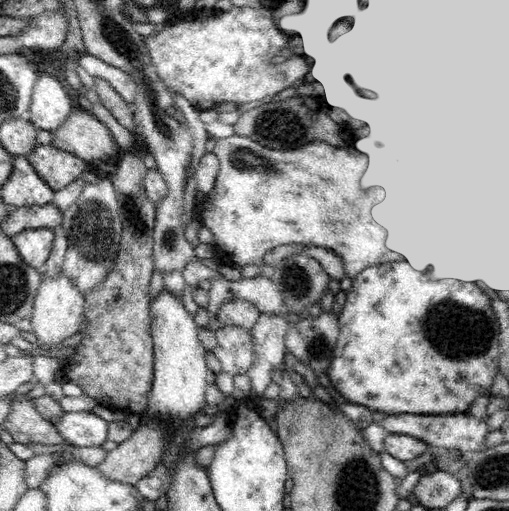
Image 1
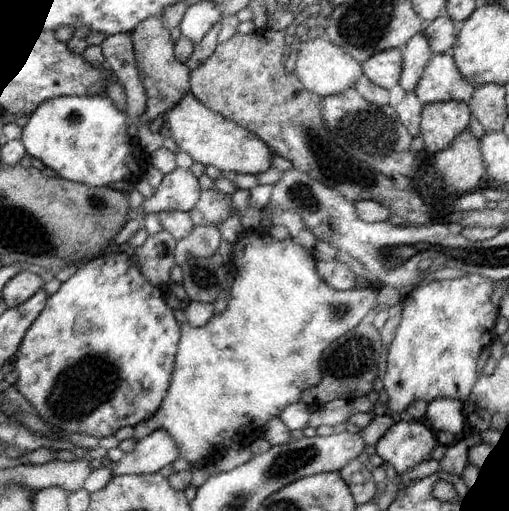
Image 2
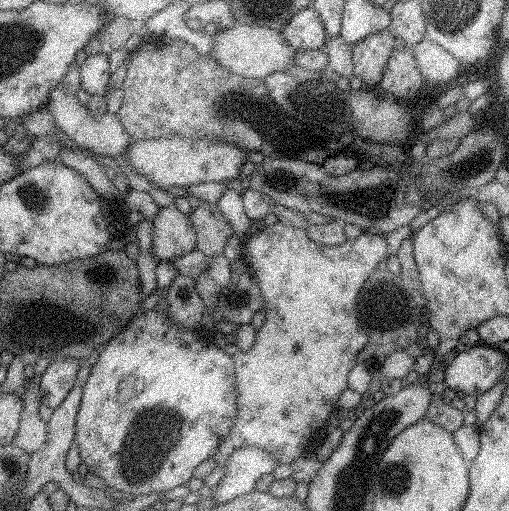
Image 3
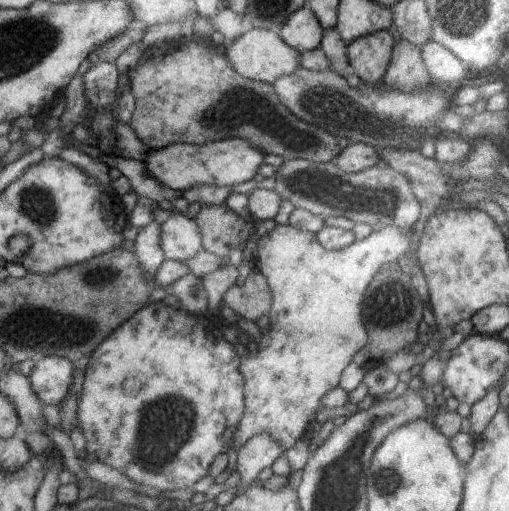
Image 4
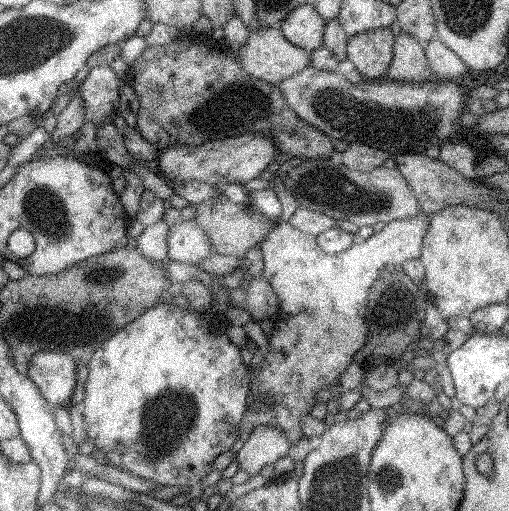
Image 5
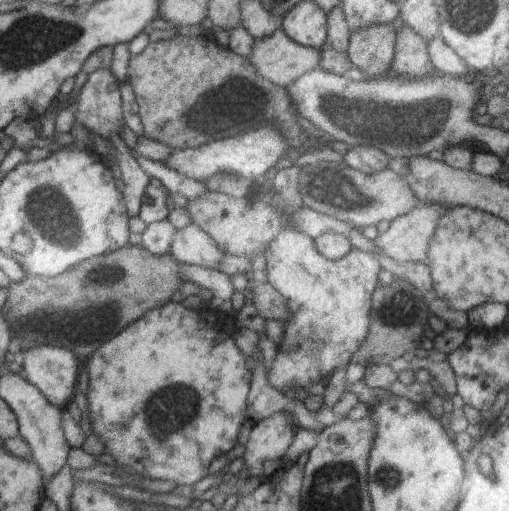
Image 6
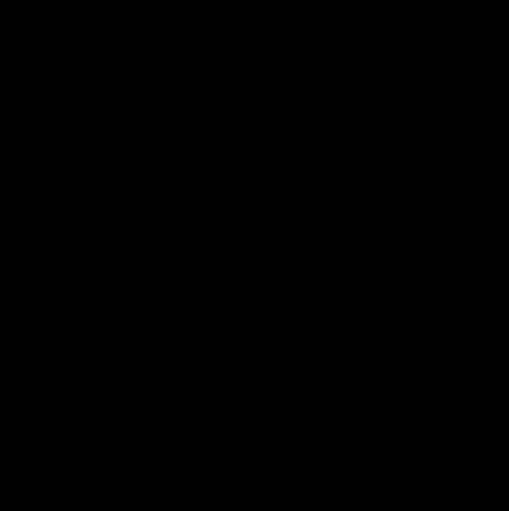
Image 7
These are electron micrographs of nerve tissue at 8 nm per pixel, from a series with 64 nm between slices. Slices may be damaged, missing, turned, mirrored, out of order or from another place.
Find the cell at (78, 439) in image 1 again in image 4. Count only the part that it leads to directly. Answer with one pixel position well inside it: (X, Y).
(101, 82)

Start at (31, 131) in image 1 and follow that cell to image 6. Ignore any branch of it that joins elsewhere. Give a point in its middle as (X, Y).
(420, 12)

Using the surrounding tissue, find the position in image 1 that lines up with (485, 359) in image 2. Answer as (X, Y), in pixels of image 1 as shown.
(223, 6)

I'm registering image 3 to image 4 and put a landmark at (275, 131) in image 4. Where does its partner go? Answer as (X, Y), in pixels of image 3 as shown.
(270, 129)

